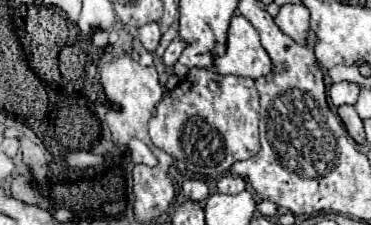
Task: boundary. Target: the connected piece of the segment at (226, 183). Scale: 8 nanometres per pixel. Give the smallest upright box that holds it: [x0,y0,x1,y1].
[216,175,244,195]

